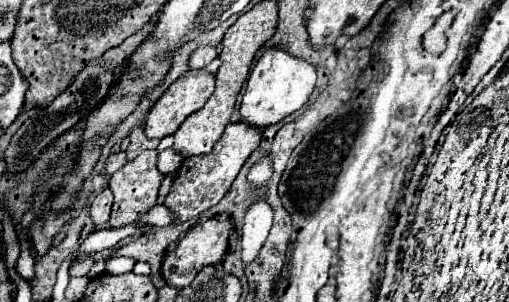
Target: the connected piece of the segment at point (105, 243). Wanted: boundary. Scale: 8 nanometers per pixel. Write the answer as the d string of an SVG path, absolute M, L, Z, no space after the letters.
M126 226L122 230L112 230L112 228L104 228L104 230L94 230L88 234L88 238L80 244L80 254L88 256L92 252L100 252L106 248L112 248L114 244L118 244L122 238L130 236L134 232L132 226Z

